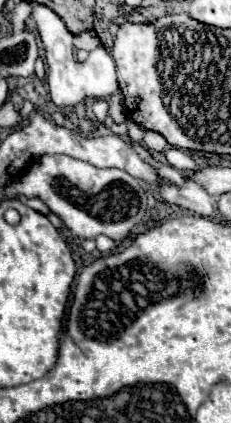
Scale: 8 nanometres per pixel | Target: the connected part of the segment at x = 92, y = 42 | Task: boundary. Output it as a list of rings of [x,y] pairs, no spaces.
[[[84,31],[84,33],[80,33],[80,35],[74,37],[74,45],[80,47],[80,49],[96,49],[102,43],[100,43],[100,37],[94,31],[88,31],[88,33]]]

